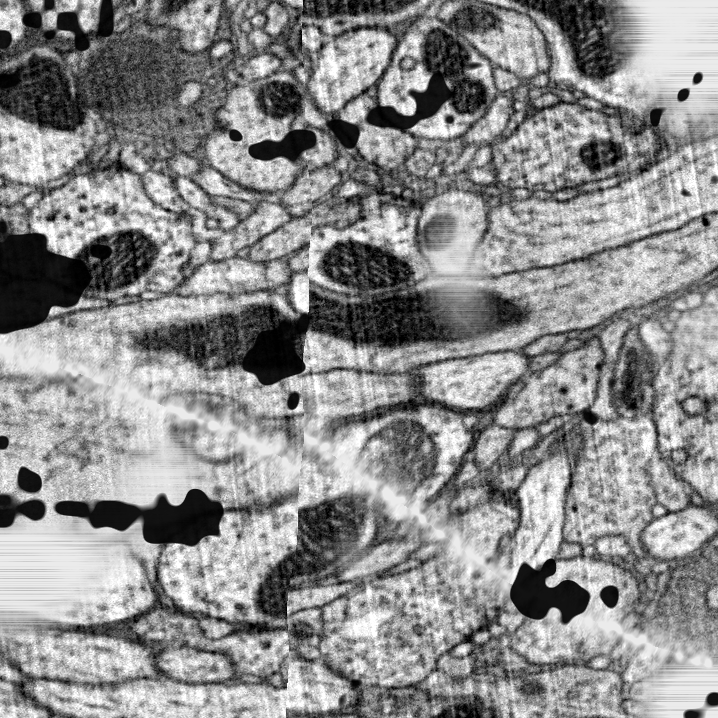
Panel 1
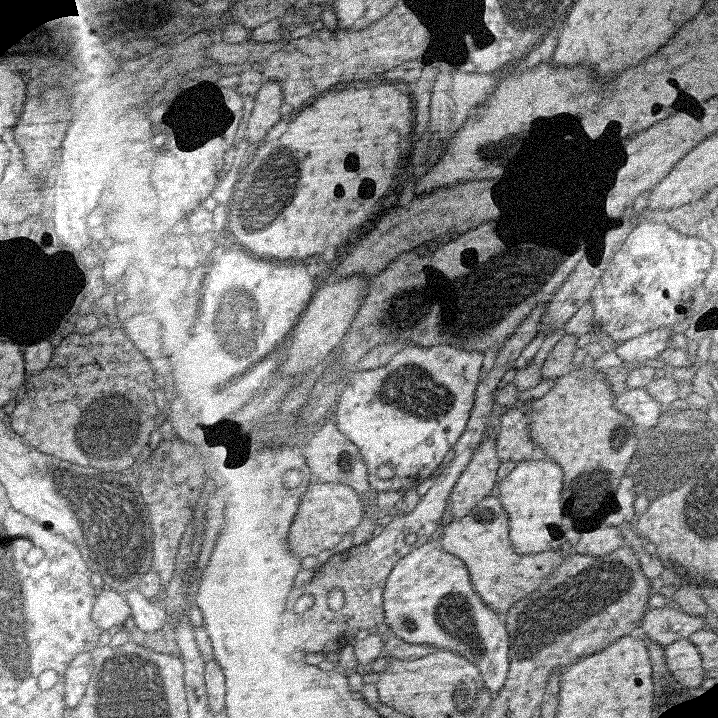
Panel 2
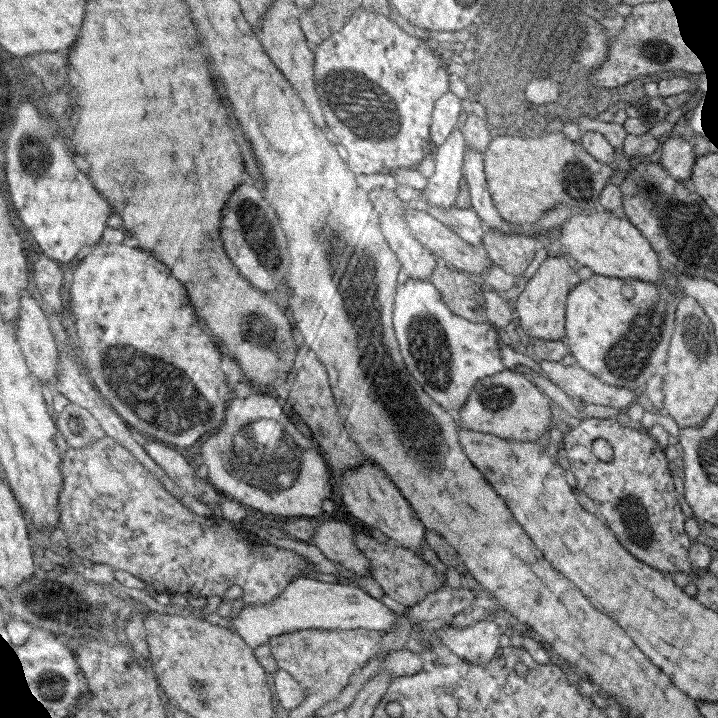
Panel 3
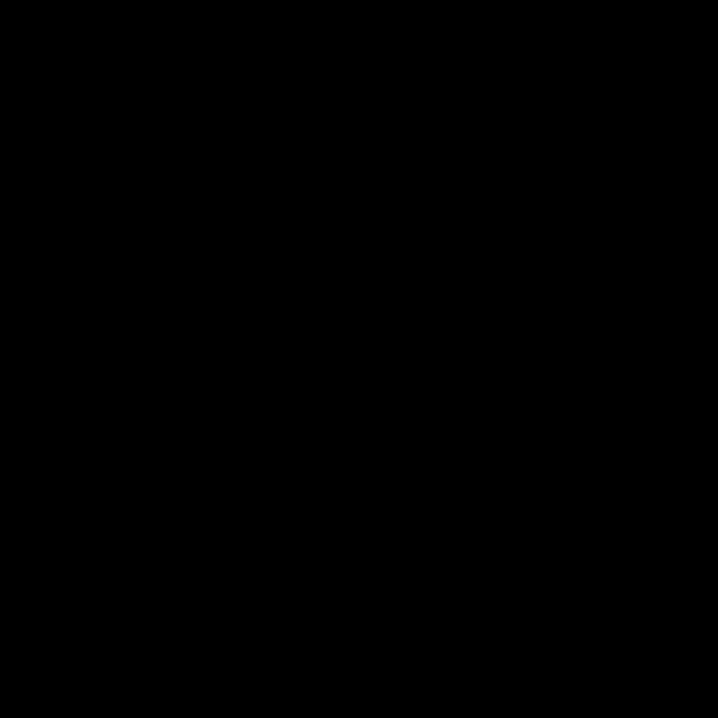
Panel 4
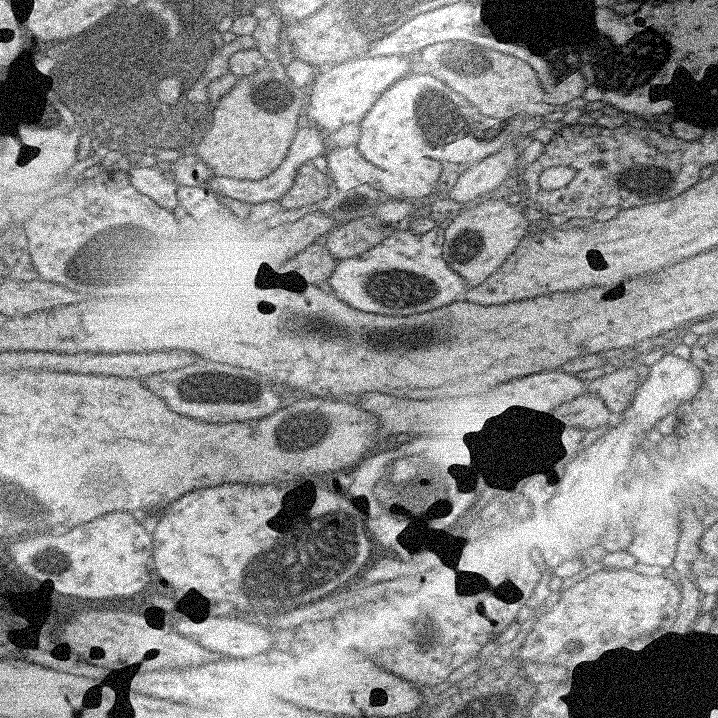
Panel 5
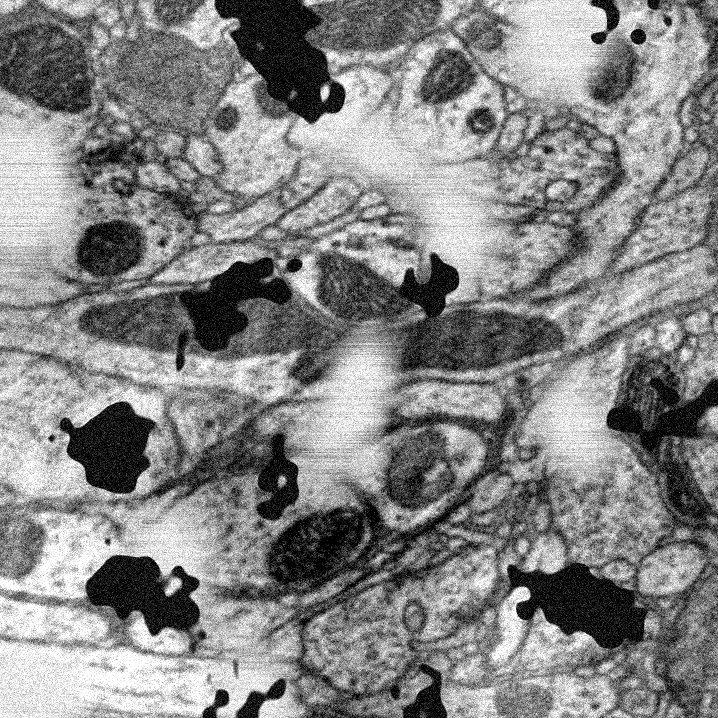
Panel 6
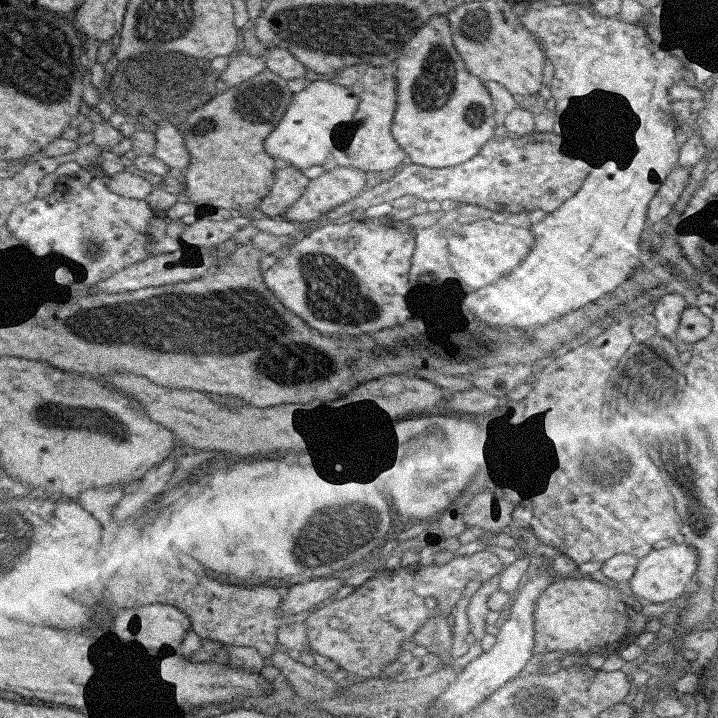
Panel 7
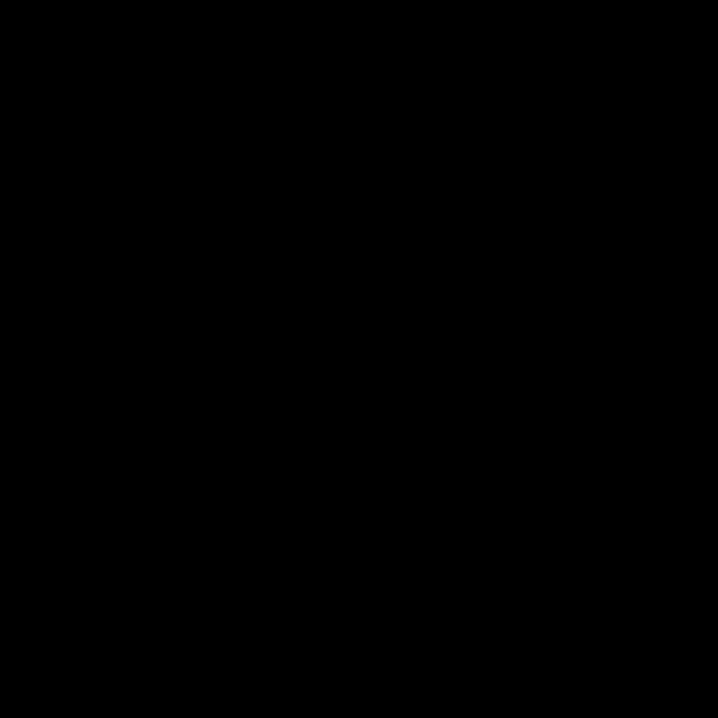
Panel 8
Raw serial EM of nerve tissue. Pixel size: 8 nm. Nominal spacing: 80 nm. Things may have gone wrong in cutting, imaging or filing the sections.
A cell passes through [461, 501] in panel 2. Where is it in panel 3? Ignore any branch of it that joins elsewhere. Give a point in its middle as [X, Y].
[442, 242]

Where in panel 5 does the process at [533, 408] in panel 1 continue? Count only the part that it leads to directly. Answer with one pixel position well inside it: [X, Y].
[588, 412]

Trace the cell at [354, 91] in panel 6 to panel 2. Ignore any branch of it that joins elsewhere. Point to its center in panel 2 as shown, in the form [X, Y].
[530, 493]

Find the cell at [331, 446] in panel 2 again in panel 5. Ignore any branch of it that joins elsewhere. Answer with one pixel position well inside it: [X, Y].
[476, 243]

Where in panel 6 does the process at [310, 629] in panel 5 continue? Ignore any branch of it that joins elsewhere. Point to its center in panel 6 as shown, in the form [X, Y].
[286, 644]

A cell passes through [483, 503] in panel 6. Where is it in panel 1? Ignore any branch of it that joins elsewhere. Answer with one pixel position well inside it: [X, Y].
[492, 442]

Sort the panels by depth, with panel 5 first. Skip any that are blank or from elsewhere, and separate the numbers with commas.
5, 3, 1, 6, 7, 2

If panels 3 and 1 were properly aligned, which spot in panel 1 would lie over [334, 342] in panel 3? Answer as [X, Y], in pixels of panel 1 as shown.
[322, 349]

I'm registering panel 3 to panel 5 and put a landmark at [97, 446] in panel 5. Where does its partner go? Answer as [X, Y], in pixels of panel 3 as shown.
[159, 154]

